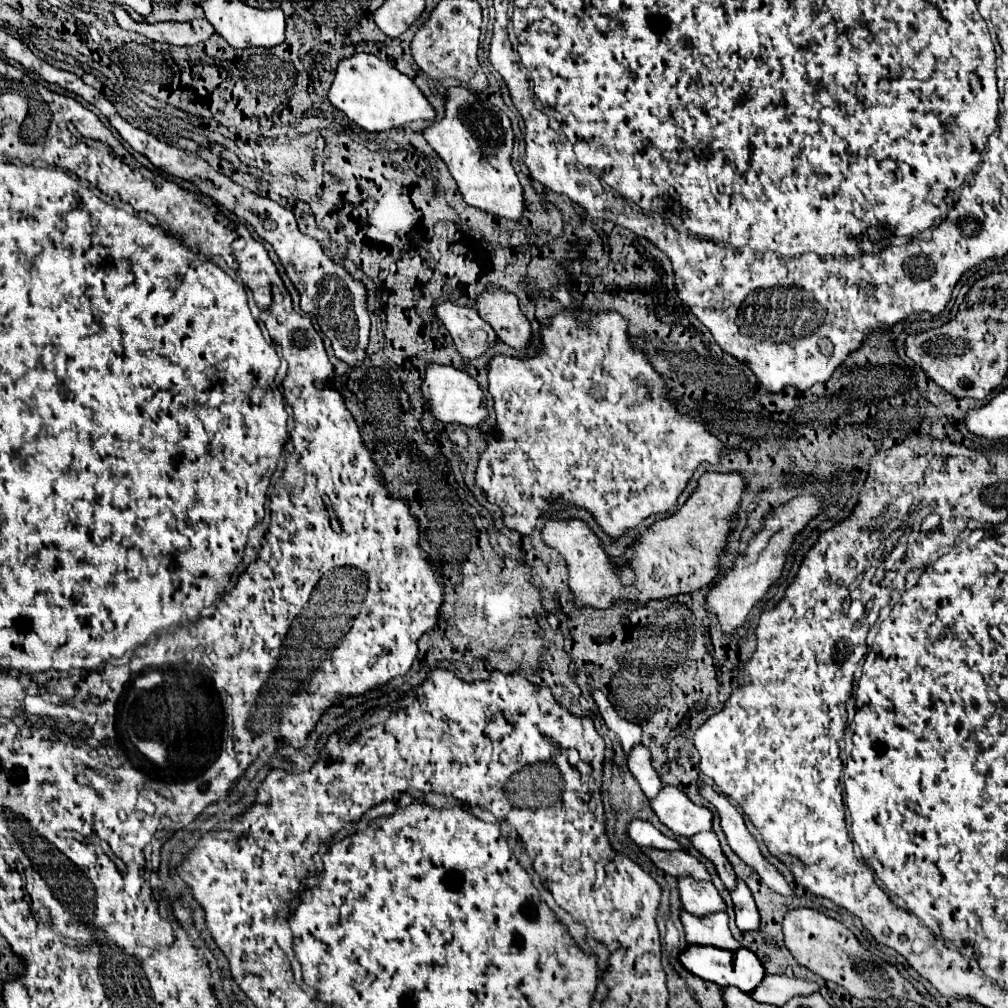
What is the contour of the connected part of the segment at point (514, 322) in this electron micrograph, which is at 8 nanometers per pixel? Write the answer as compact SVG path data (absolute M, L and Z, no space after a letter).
M488 288L488 292L478 298L478 314L496 330L498 338L500 338L504 344L512 346L514 350L526 350L526 348L530 346L532 328L530 328L528 318L520 312L520 308L518 308L518 298L516 298L514 294L502 292L500 288Z

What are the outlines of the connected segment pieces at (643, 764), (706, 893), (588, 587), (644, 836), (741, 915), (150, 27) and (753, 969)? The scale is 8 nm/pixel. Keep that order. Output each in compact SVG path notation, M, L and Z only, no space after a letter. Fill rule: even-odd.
M638 744L628 754L628 768L648 798L656 798L658 792L664 788L656 768L652 766L652 756L650 756L650 750L646 746Z
M678 878L680 898L686 912L694 916L708 916L712 912L726 912L726 904L712 882L698 882L694 878Z
M548 518L542 528L542 540L546 546L558 550L570 570L570 590L576 598L576 604L580 606L592 606L592 608L608 608L622 592L618 590L618 570L612 564L610 556L602 548L596 534L590 530L590 526L584 520L570 518L570 520L556 520Z
M632 820L628 826L628 836L638 846L652 846L660 850L682 850L684 848L680 842L664 836L658 828L654 828L650 822L644 822L644 820Z
M740 880L736 892L732 892L732 900L734 900L734 910L736 910L736 926L740 930L760 930L762 916L756 908L756 900L744 880Z
M116 8L114 10L114 18L116 22L126 28L126 30L134 30L138 34L144 34L150 40L158 40L158 42L168 42L174 46L192 46L192 44L200 44L204 40L208 40L216 30L212 28L212 24L208 24L208 20L192 20L192 22L160 22L160 24L146 24L146 22L134 22L132 16L122 10Z
M688 946L688 950L684 954L680 954L680 962L692 974L696 974L696 976L700 976L700 978L704 978L708 982L714 982L714 984L718 984L722 988L736 986L746 994L750 994L760 984L760 980L766 976L766 970L760 964L760 958L754 952L748 952L746 948L740 948L736 952L728 952L728 950L722 950L722 948Z

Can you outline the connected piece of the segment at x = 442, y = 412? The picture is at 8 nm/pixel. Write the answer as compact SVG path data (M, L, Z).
M430 362L426 370L426 380L422 384L422 392L430 402L432 414L442 422L464 424L464 426L480 426L488 418L486 398L480 384L464 370L456 370L452 366L440 366Z

